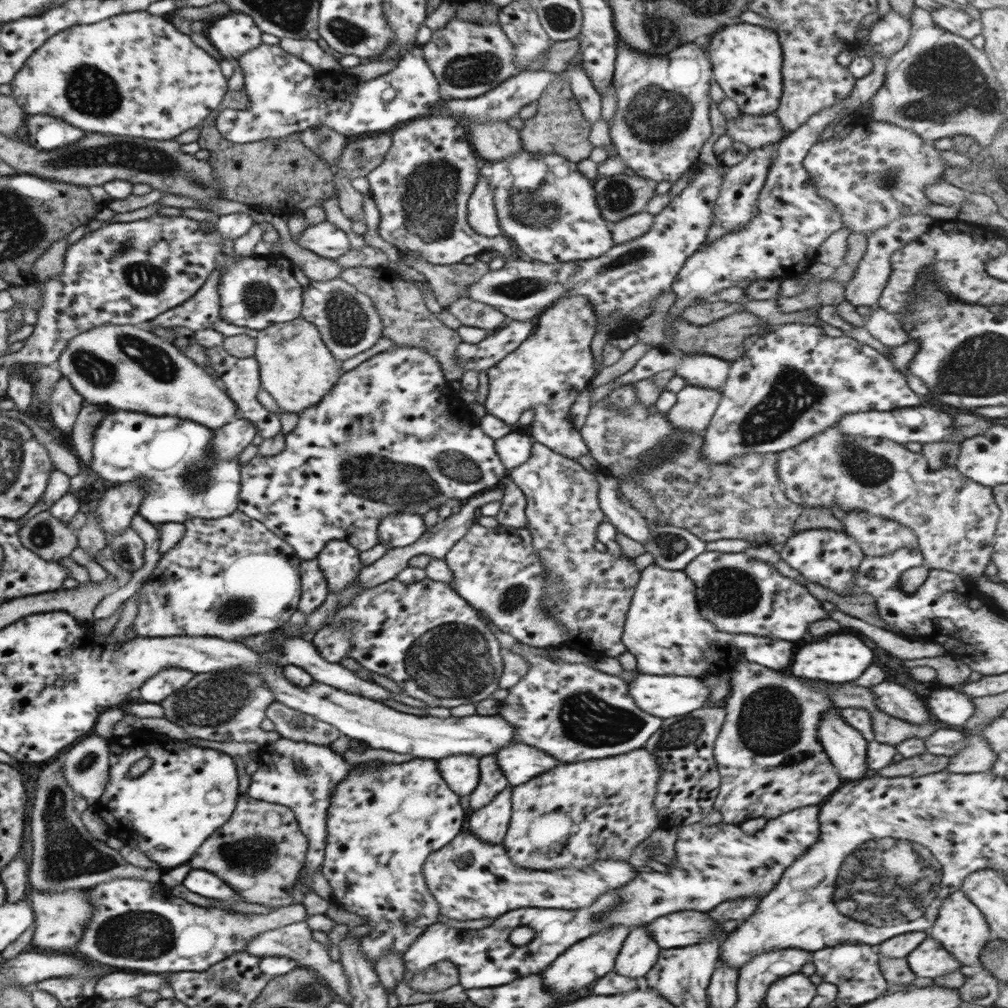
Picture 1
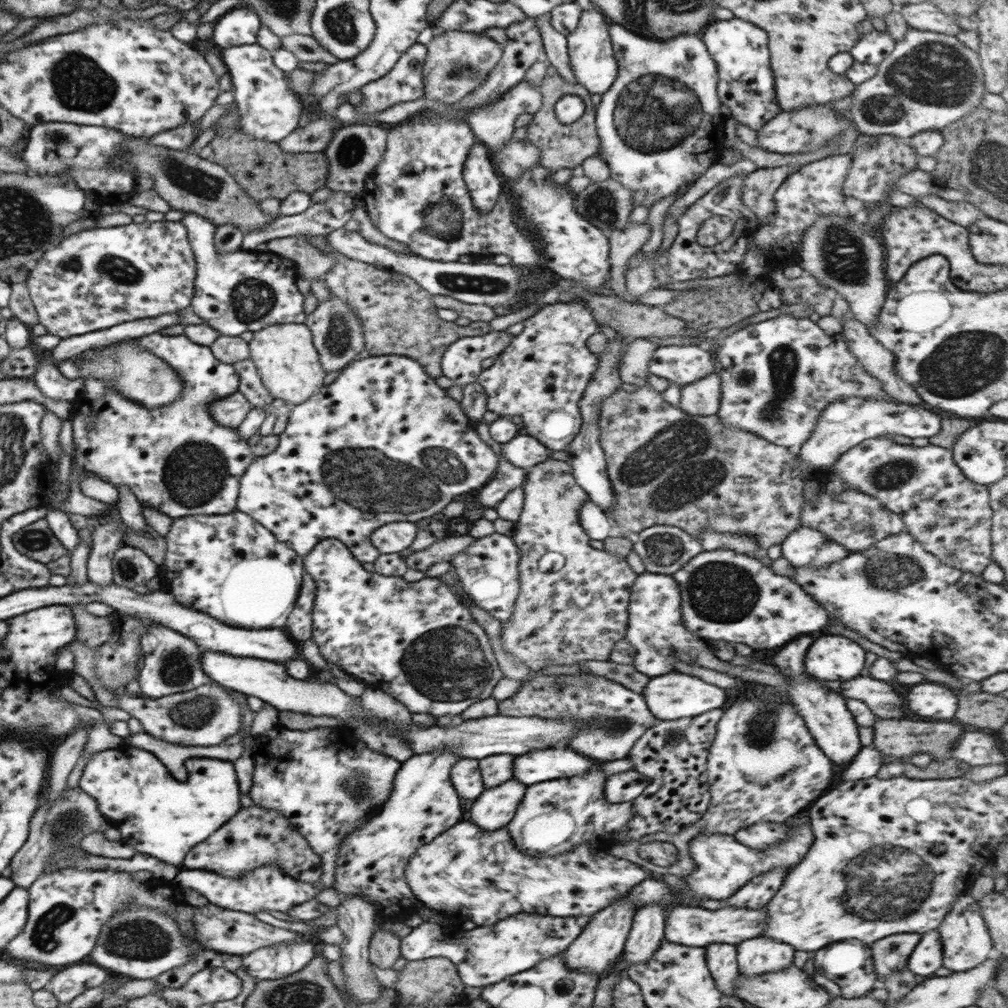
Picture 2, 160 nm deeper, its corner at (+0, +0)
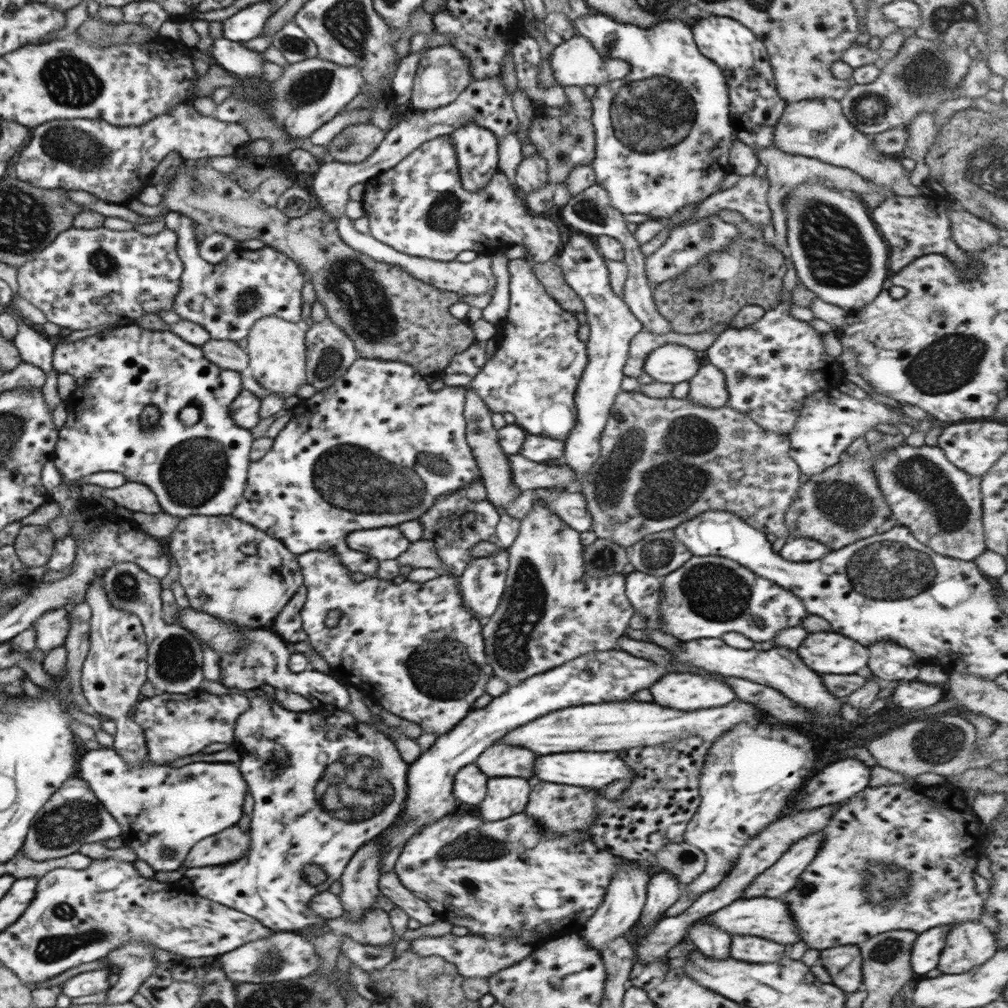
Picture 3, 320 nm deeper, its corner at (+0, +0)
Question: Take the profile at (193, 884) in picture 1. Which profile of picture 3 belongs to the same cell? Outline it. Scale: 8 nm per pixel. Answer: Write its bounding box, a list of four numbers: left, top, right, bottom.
[186,687,409,933]

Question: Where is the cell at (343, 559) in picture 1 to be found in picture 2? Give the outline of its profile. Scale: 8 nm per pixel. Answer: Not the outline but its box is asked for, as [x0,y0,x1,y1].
[303,539,504,719]

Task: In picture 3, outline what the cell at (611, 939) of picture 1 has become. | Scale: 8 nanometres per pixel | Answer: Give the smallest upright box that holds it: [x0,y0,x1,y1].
[578,859,651,954]

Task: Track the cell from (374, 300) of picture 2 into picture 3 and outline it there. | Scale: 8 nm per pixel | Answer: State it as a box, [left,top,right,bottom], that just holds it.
[162,162,477,376]

